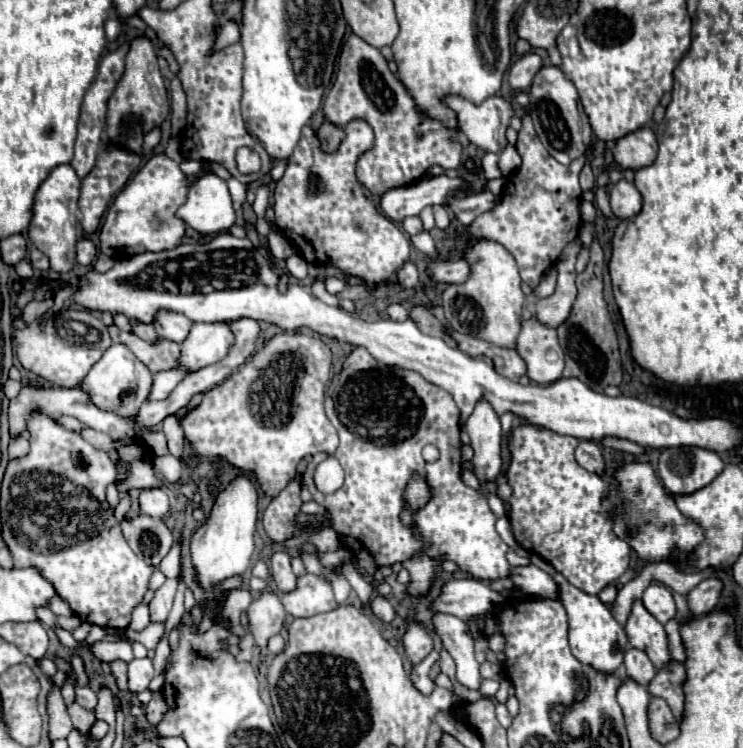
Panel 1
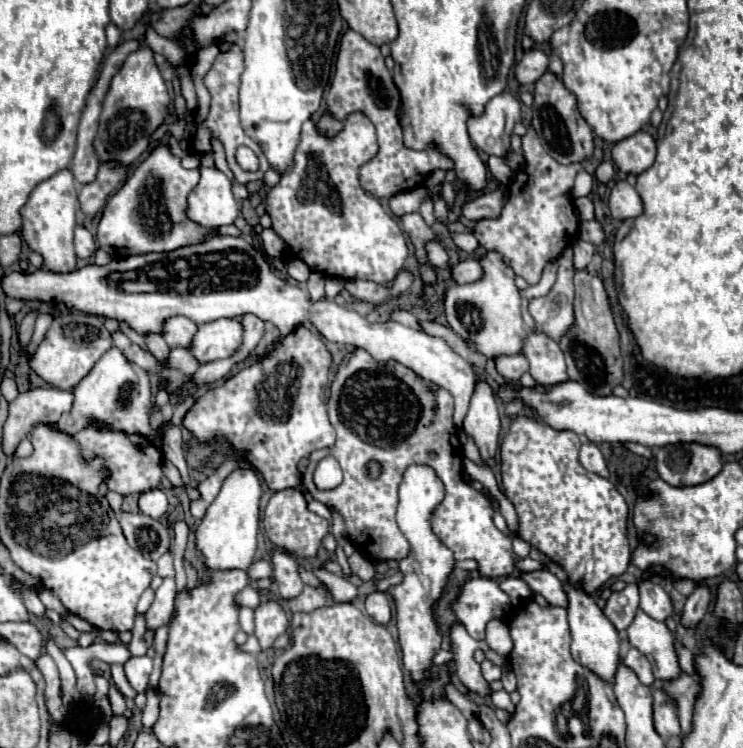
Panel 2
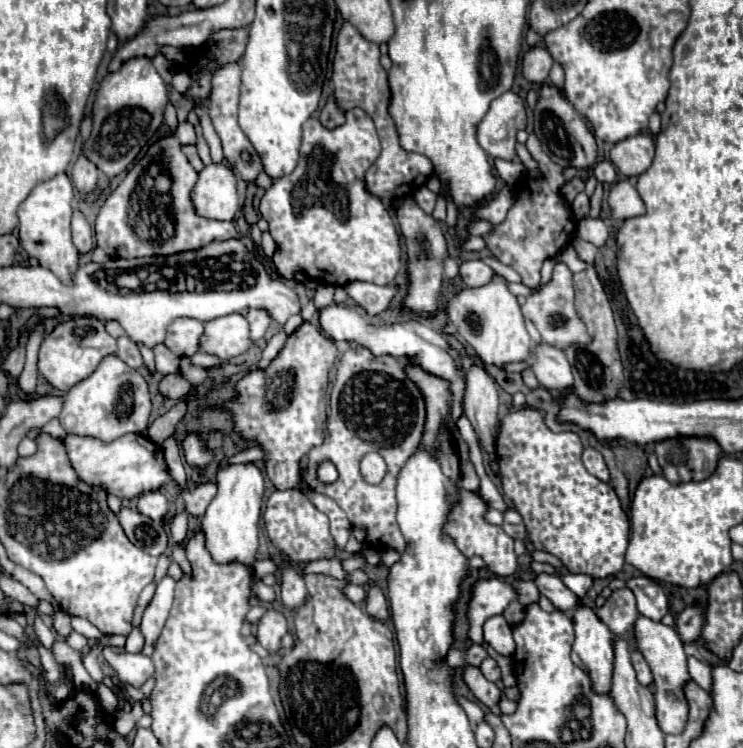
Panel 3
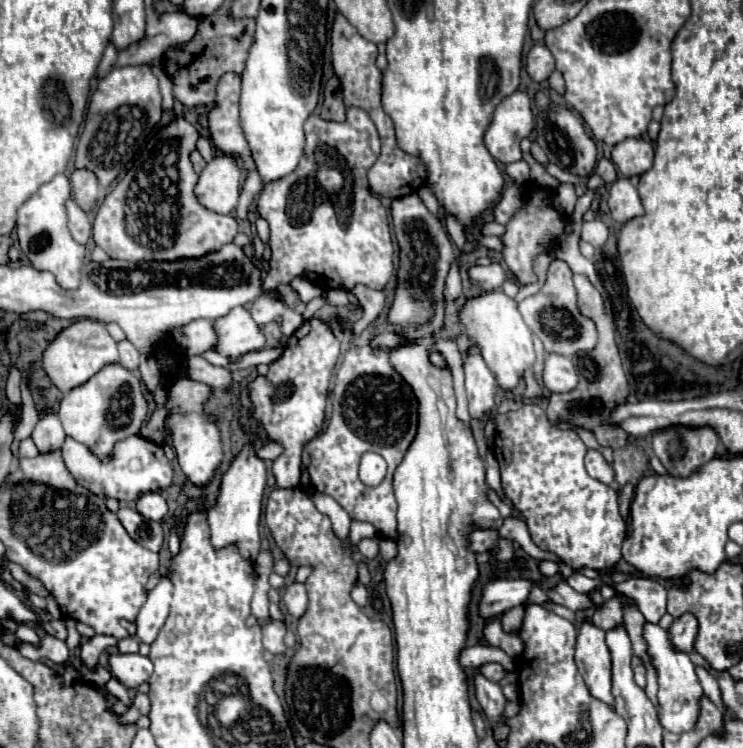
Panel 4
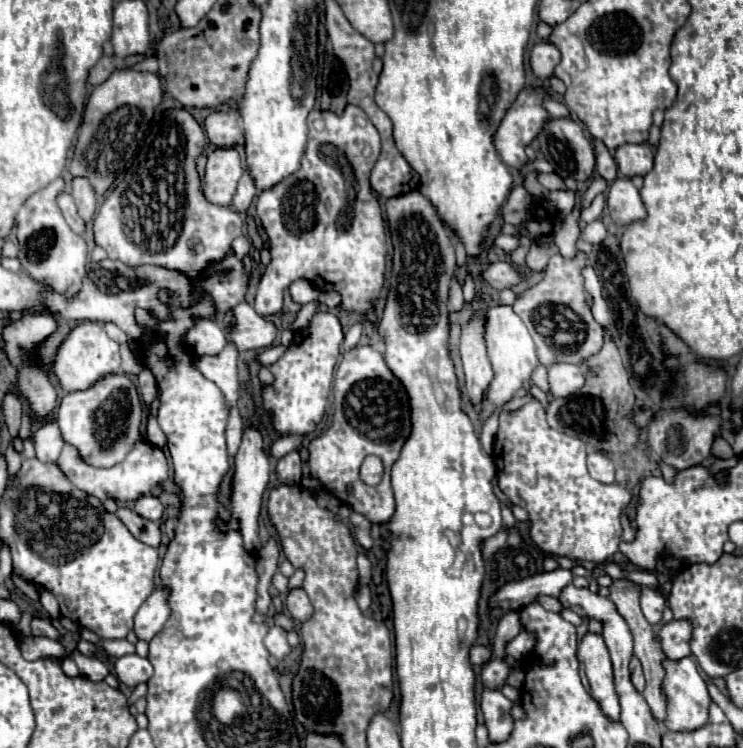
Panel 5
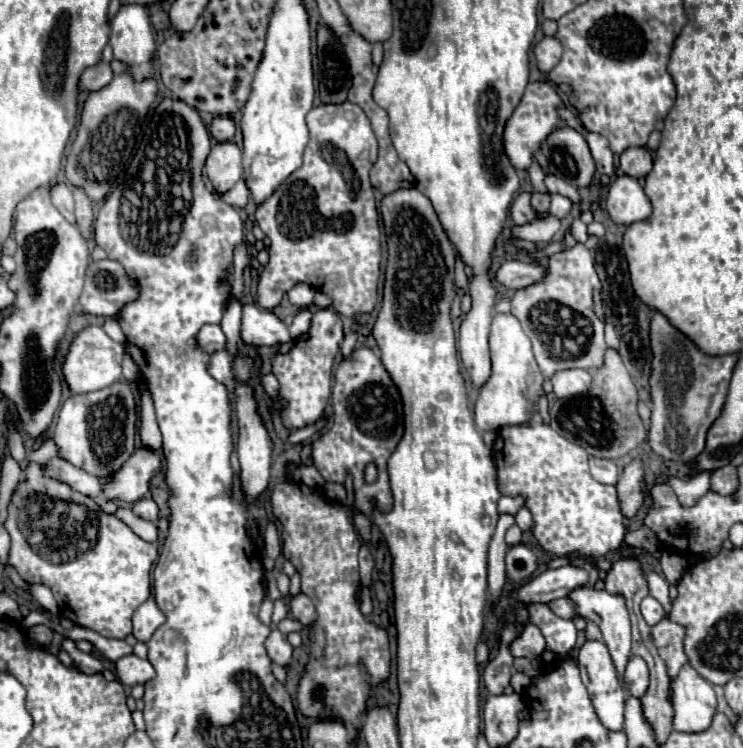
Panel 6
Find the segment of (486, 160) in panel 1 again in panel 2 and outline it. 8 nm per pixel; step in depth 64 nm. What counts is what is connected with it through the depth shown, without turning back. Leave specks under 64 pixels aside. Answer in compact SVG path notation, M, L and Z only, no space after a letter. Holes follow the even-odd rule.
M492 156L492 158L488 160L488 168L490 168L490 172L494 174L494 178L496 178L498 182L502 182L502 184L508 184L512 178L516 178L516 170L512 170L504 158Z

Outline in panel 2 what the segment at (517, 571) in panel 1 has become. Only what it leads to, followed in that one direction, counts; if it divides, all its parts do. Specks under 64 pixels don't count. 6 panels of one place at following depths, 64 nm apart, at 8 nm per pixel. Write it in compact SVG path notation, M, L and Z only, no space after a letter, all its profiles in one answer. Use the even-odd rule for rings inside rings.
M538 570L538 572L526 572L520 576L522 580L526 580L530 584L530 588L534 588L534 592L542 594L552 606L568 606L568 596L564 592L562 582L550 574L548 570Z

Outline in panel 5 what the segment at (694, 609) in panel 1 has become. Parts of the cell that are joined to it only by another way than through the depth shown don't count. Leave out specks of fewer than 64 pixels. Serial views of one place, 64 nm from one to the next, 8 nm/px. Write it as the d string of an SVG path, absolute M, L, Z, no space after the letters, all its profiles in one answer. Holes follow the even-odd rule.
M672 620L656 630L662 652L668 660L682 660L690 656L690 624L686 620Z

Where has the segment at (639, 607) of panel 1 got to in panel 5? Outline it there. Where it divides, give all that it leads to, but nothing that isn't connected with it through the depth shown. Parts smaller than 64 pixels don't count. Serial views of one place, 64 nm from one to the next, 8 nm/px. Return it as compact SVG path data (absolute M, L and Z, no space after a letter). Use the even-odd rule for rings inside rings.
M682 658L678 664L672 660L664 660L666 668L666 680L664 680L664 694L668 698L668 718L664 720L666 730L698 730L708 722L708 708L712 704L712 698L708 694L708 686L704 676L698 672L692 658Z

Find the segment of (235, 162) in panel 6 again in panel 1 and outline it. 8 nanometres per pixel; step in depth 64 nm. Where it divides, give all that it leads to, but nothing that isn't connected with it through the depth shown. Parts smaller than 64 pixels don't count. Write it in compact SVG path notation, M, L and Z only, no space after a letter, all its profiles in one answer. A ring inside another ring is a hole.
M204 172L190 188L186 204L178 208L178 218L202 234L226 232L236 220L226 180Z

